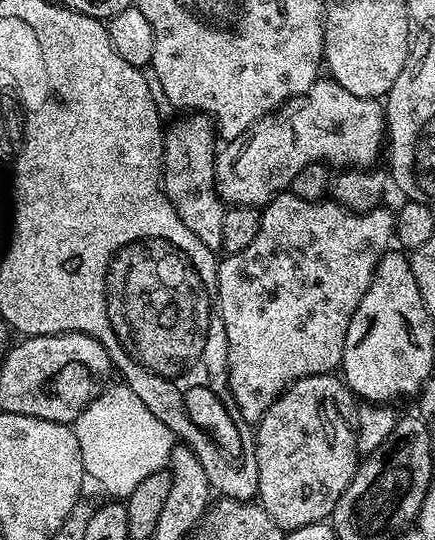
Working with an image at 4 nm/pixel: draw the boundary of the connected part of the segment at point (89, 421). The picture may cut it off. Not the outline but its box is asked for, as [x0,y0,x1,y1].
[73,385,175,498]

